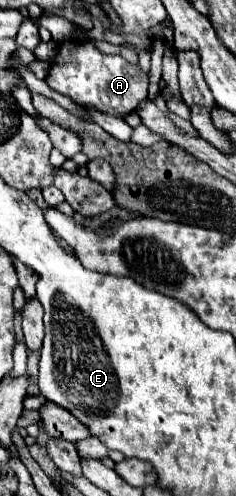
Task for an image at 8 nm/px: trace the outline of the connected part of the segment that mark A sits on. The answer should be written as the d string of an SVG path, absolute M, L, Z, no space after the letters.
M91 41L79 43L73 49L57 51L57 57L51 63L47 85L61 95L71 97L85 109L95 109L105 115L127 115L137 109L141 101L147 99L149 77L141 67L131 67L119 55L101 53Z

